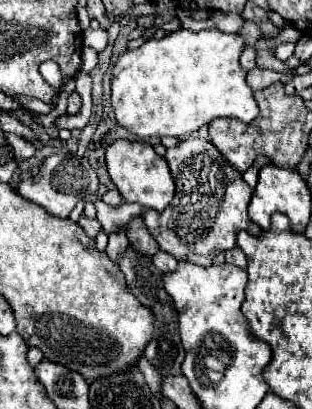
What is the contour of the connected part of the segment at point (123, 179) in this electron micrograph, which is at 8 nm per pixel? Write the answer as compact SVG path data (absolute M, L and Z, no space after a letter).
M115 140L107 148L107 170L125 202L137 202L143 208L153 208L157 212L163 212L169 206L169 202L173 200L175 182L169 172L167 160L157 156L149 144Z

